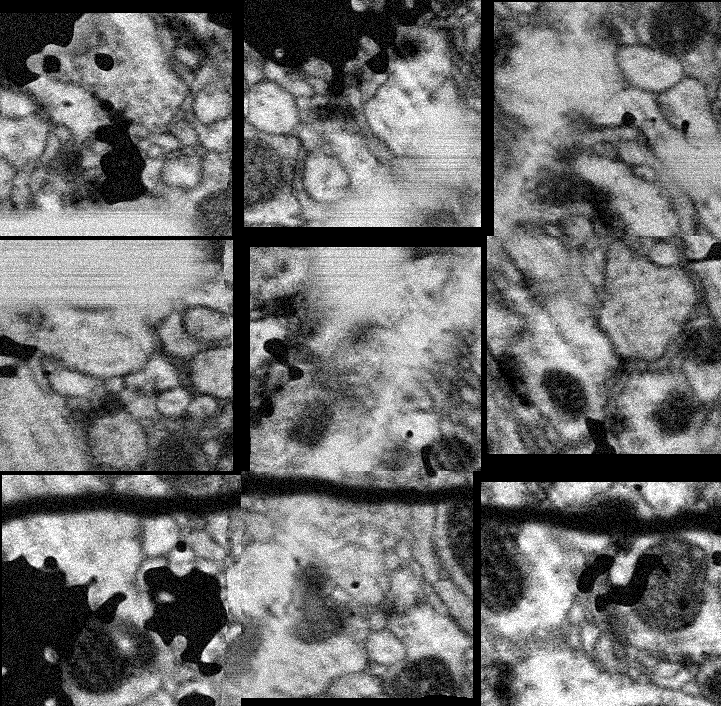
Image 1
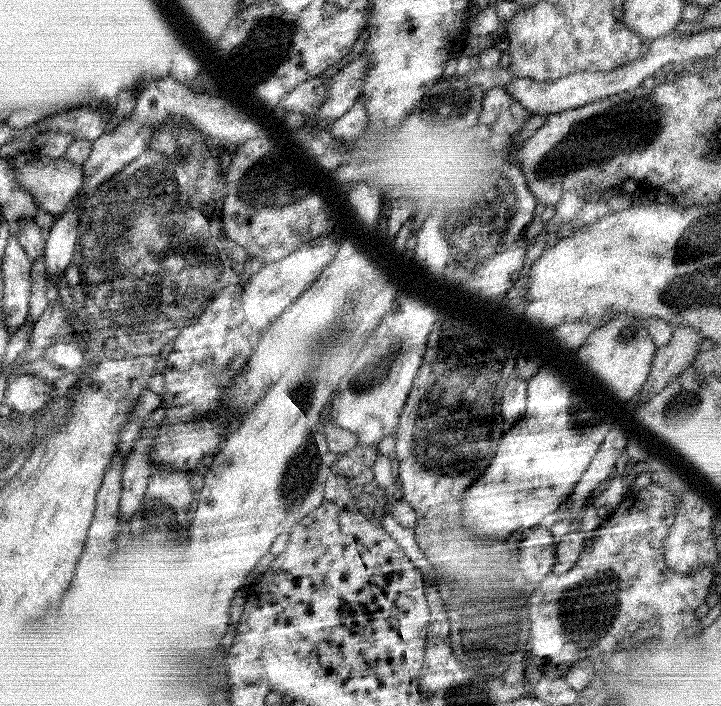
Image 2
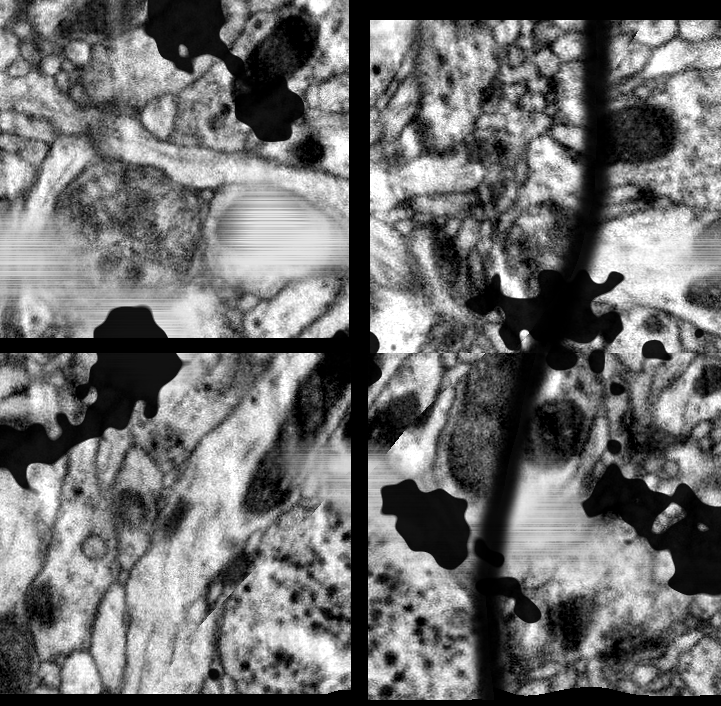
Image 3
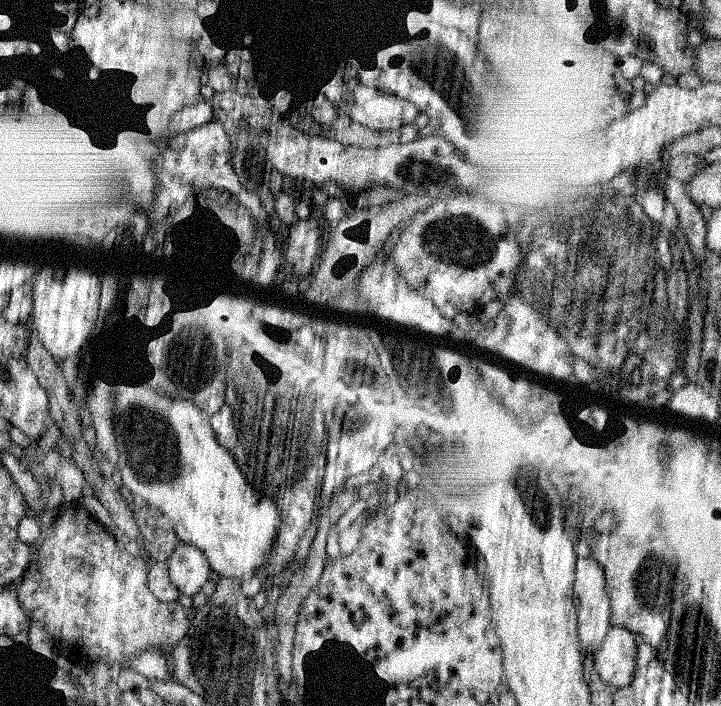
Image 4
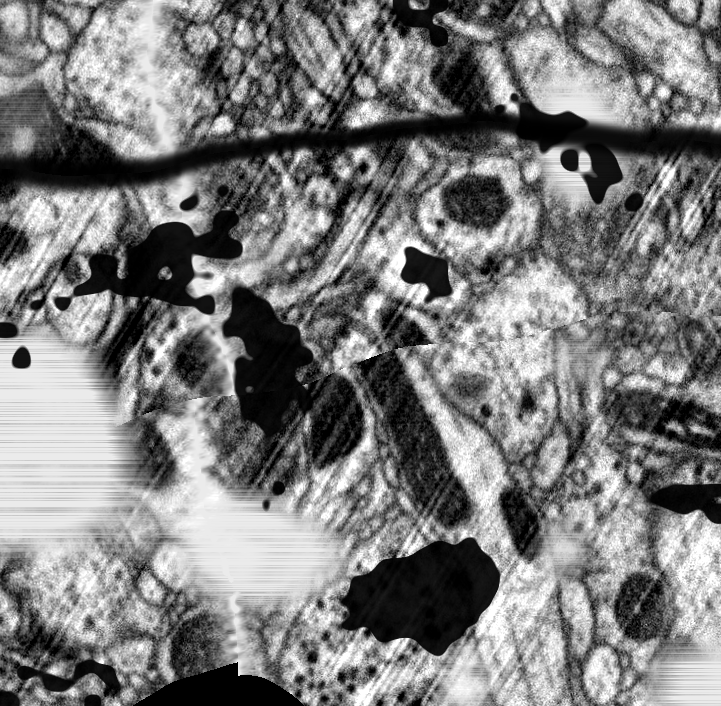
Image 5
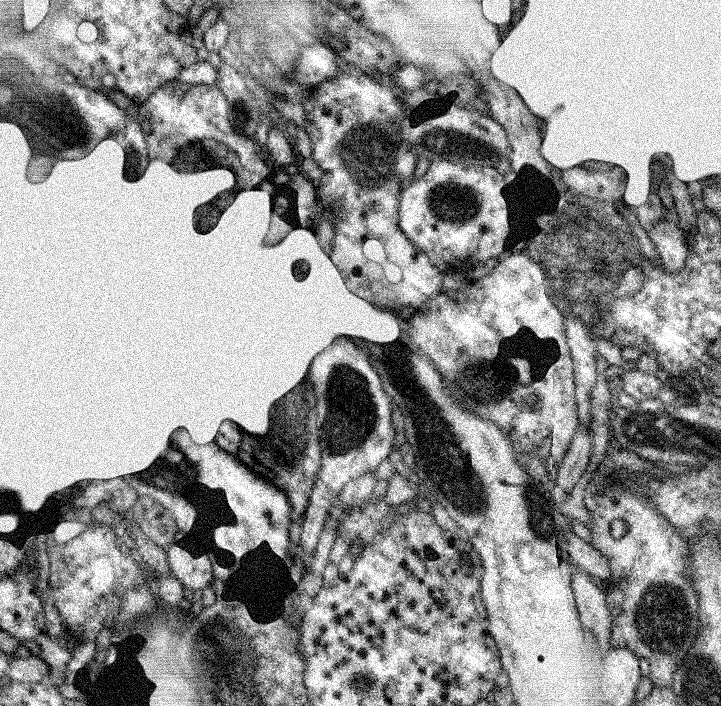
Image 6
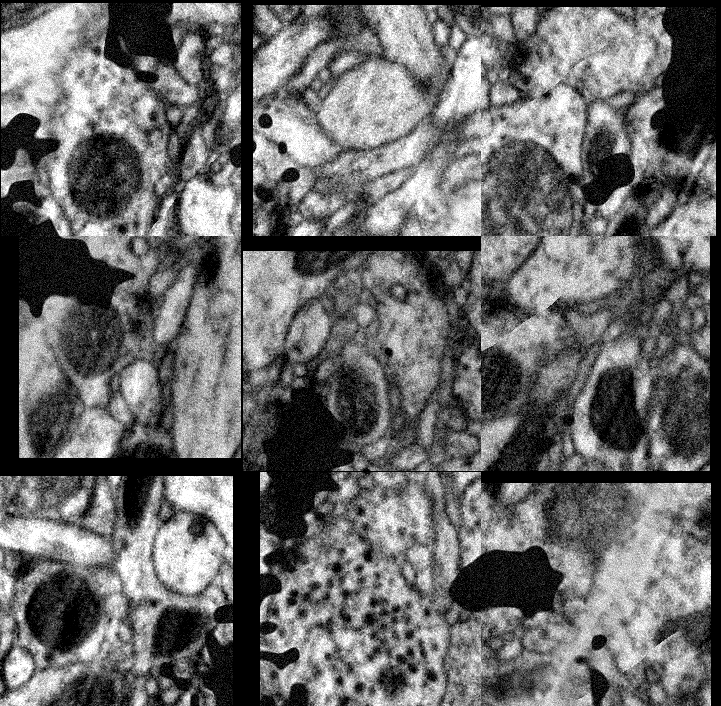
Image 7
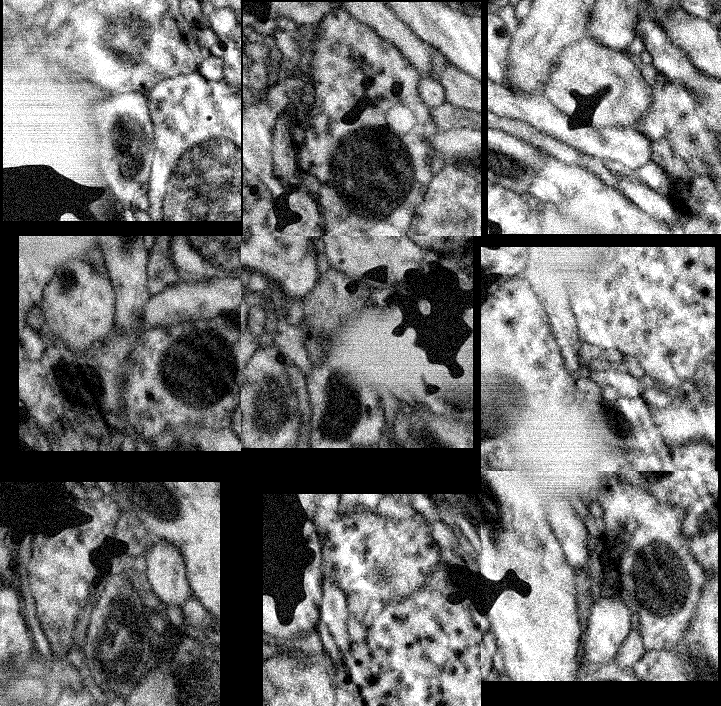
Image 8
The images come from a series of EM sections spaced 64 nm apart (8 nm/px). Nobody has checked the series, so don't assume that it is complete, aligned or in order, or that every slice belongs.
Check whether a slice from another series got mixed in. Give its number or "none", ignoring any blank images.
1

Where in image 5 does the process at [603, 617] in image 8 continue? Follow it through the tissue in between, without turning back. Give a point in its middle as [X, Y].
[601, 669]

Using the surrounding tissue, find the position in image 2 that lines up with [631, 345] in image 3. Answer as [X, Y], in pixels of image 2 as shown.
[606, 355]

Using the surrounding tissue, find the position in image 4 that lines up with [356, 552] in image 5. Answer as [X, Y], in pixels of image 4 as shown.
[370, 533]

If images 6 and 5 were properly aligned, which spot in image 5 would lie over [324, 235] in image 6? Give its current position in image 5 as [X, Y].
[347, 239]

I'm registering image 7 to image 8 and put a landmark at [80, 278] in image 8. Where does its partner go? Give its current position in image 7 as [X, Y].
[186, 521]

